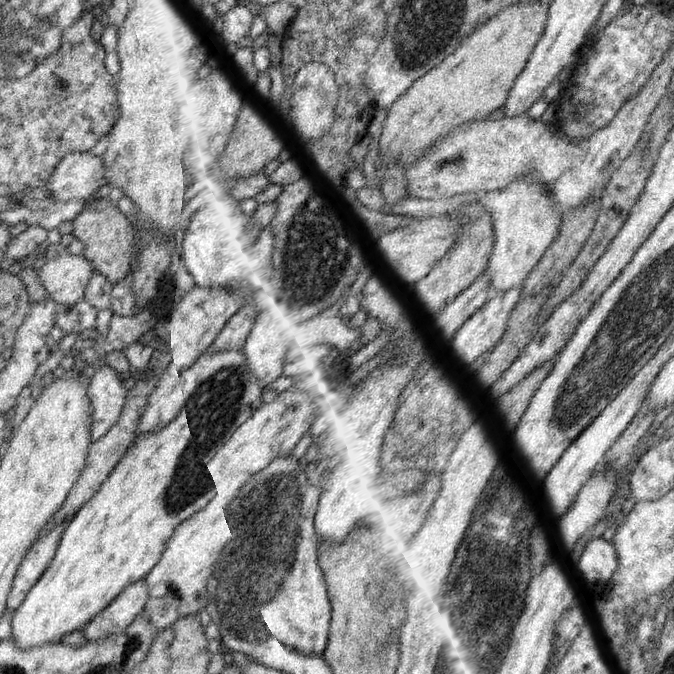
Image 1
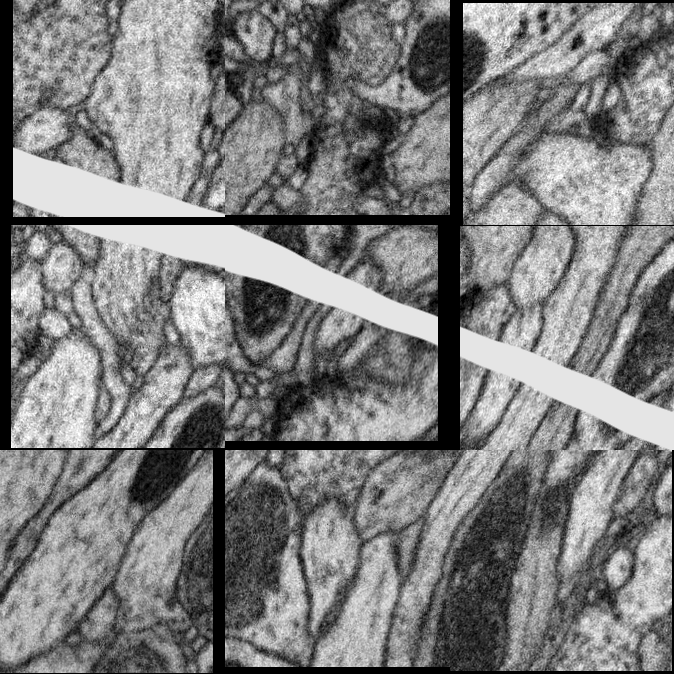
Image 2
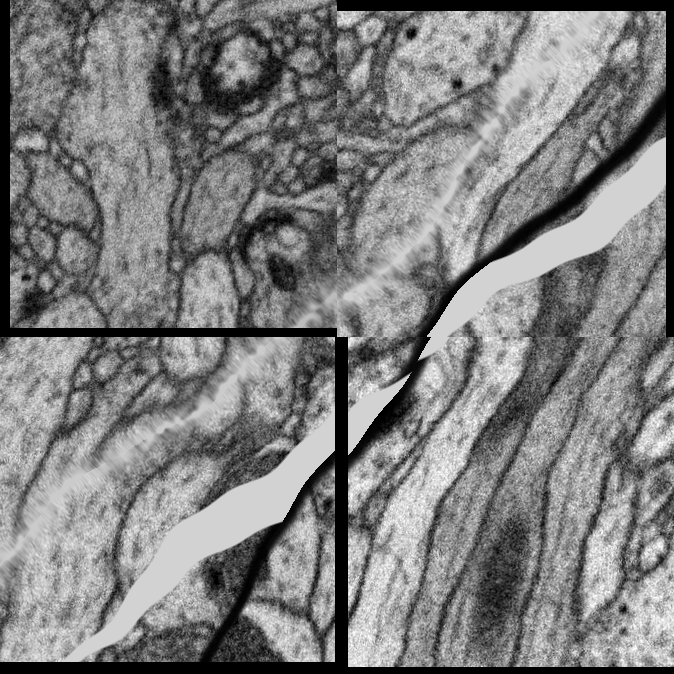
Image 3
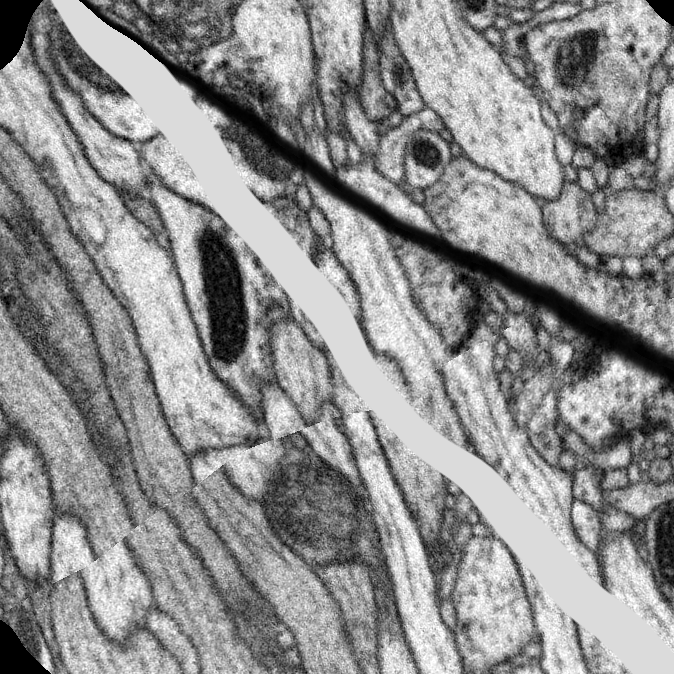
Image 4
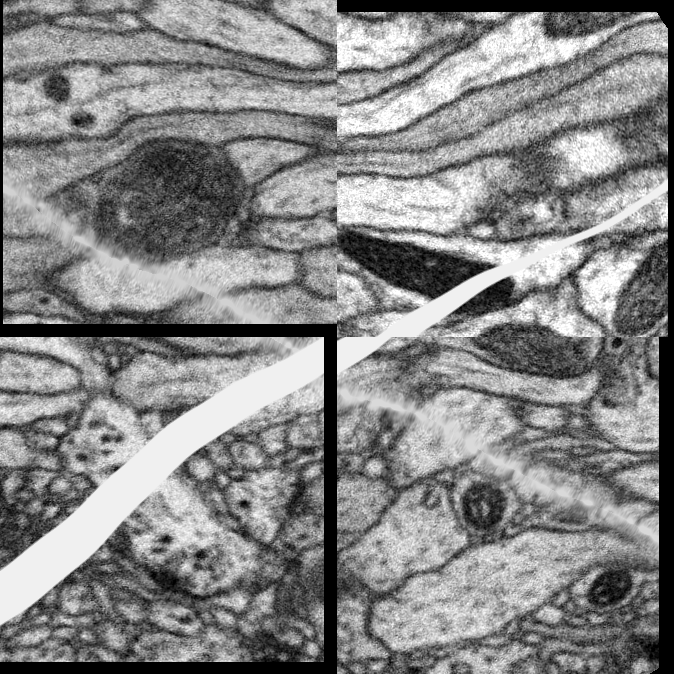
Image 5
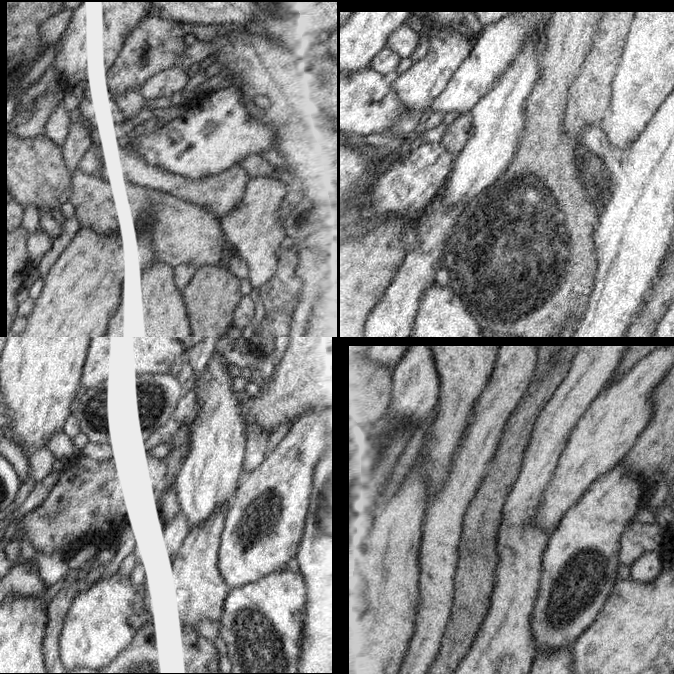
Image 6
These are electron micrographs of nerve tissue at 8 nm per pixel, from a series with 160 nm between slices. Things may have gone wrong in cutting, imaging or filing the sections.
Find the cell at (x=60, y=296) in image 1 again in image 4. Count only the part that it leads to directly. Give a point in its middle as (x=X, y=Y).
(x=568, y=216)

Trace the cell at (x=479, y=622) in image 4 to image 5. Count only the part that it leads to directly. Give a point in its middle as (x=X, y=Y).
(x=18, y=371)

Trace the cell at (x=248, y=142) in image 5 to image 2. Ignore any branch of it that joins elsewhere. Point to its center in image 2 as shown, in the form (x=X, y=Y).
(x=537, y=274)

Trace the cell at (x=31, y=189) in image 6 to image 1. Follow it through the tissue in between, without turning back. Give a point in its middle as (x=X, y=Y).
(x=109, y=238)

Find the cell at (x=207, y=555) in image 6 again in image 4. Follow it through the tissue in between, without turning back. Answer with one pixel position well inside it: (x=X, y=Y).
(x=542, y=492)

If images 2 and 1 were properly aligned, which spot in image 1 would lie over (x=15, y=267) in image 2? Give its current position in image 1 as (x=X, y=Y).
(x=26, y=275)

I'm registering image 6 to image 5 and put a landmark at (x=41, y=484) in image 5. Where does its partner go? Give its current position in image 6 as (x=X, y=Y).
(x=330, y=8)

